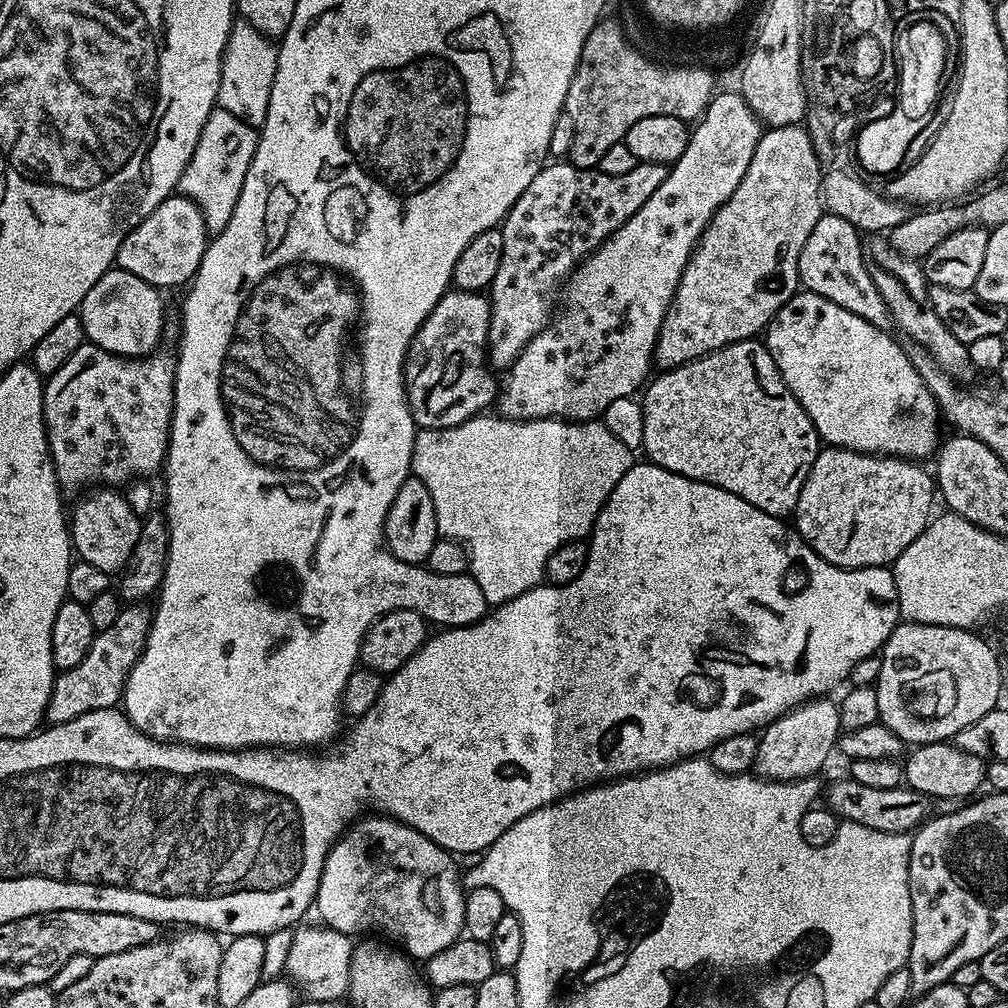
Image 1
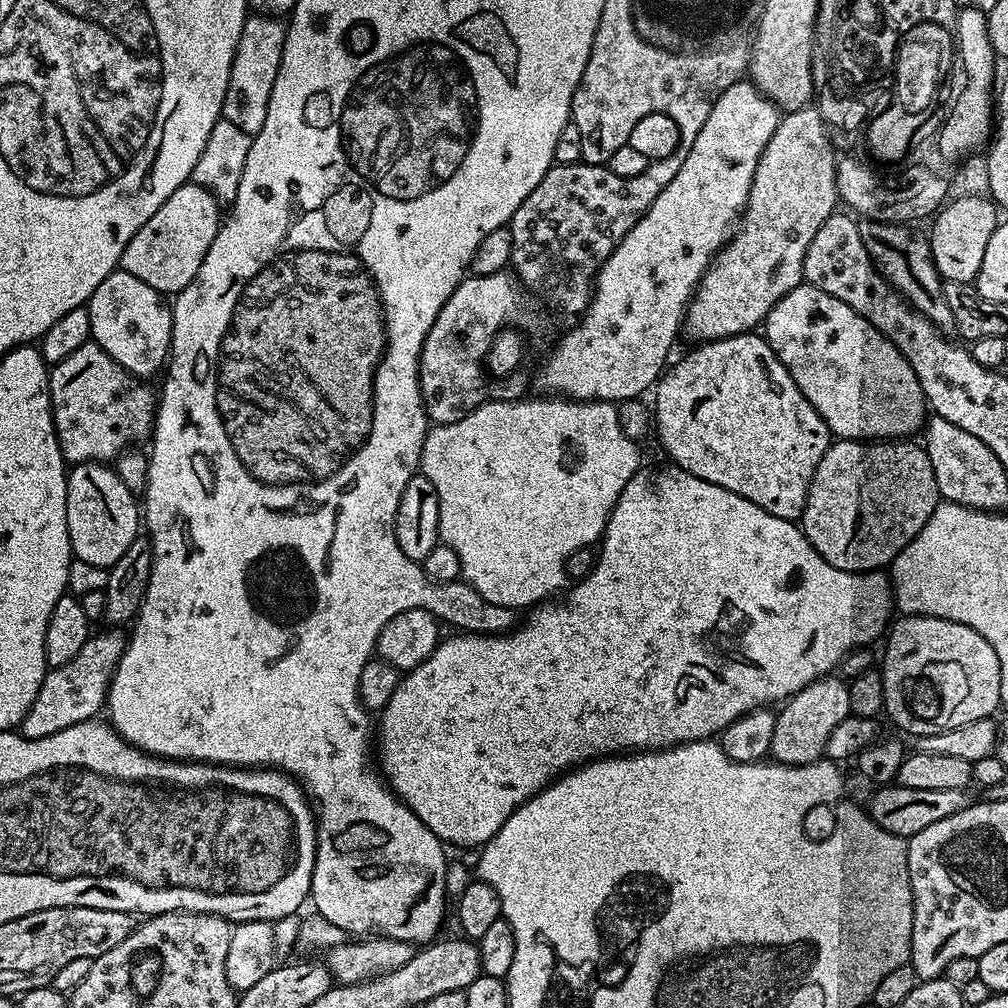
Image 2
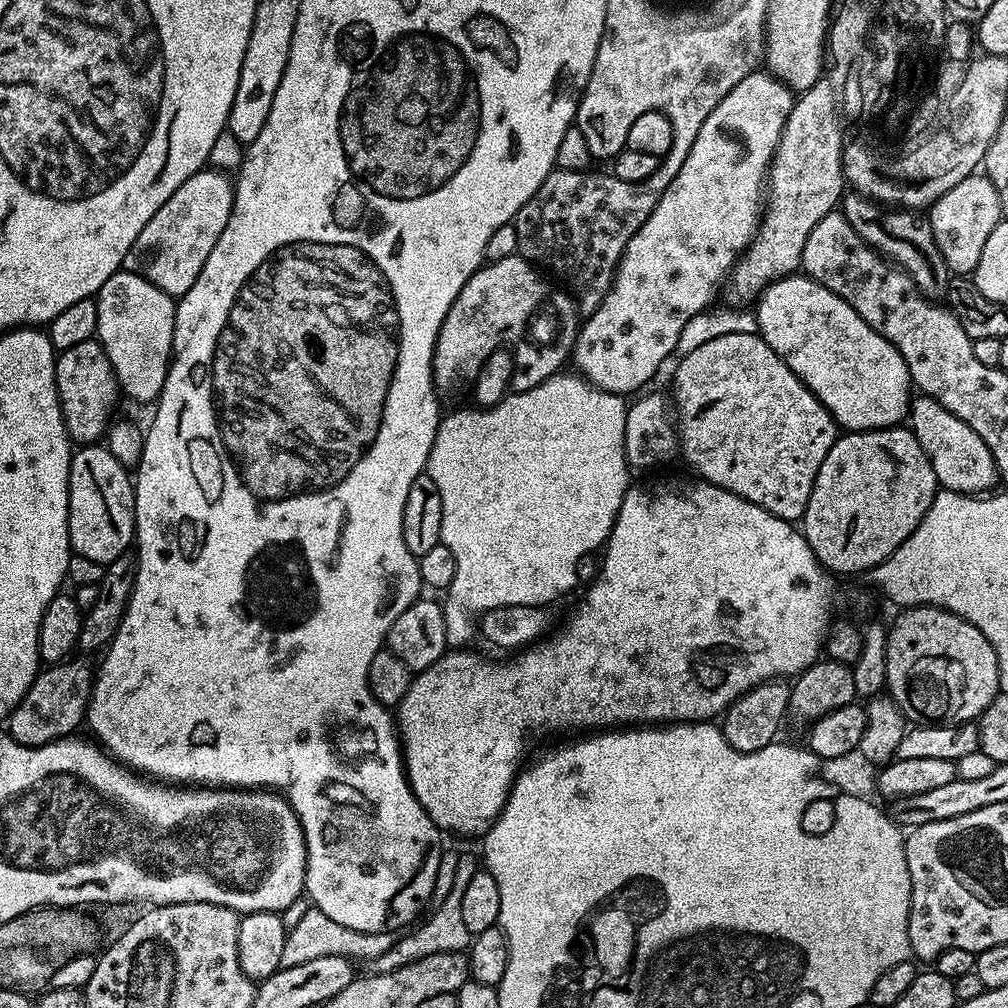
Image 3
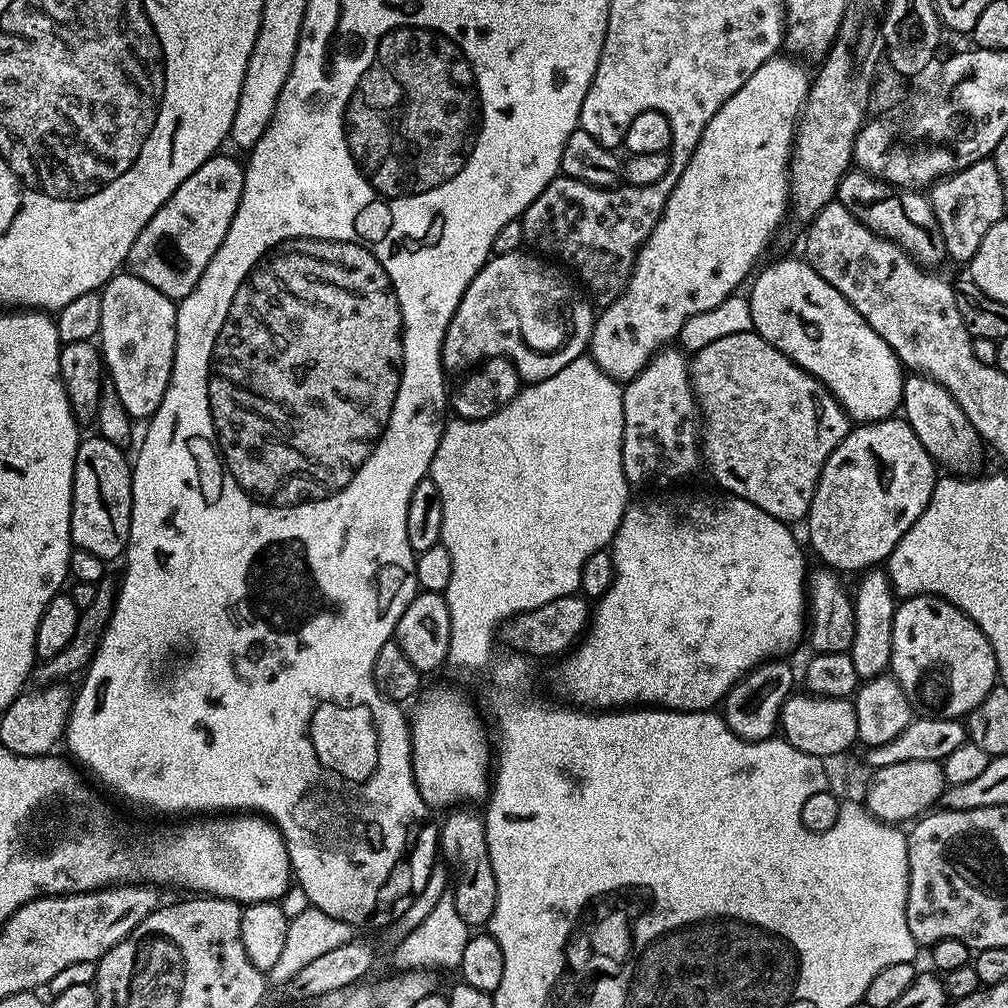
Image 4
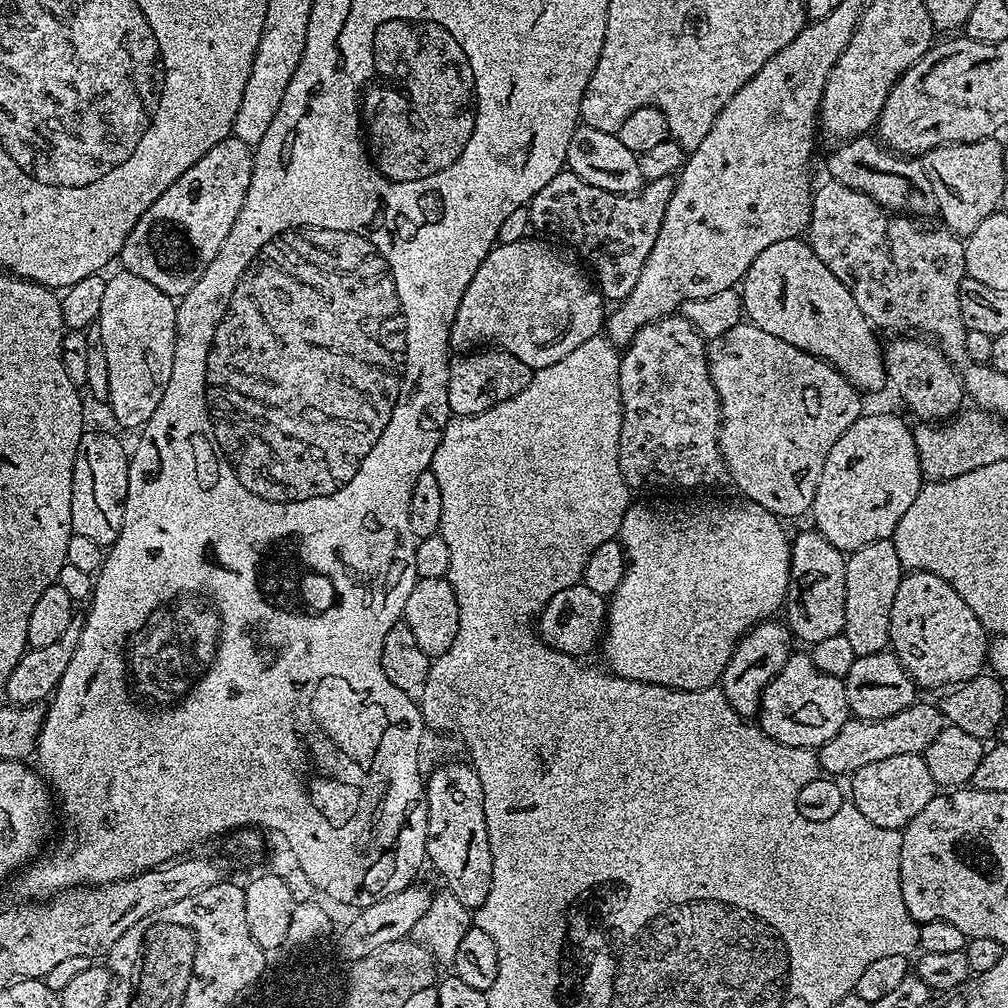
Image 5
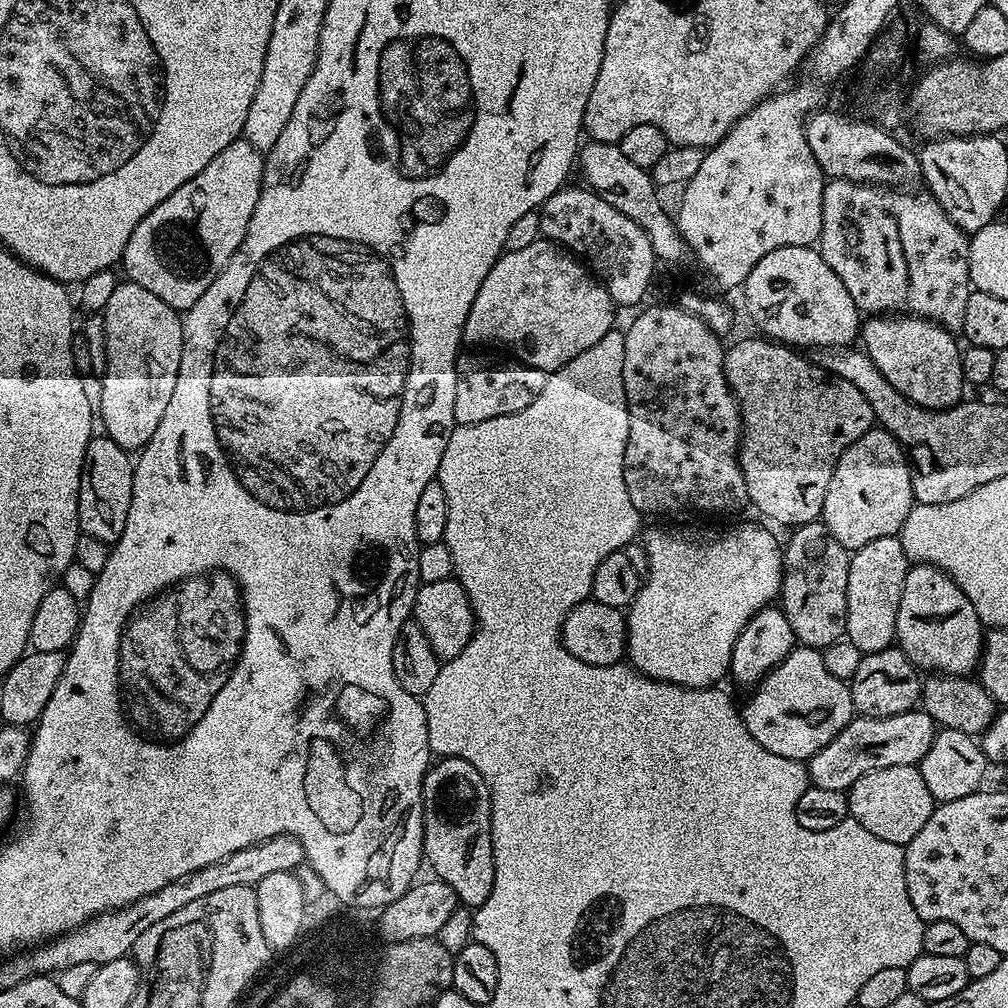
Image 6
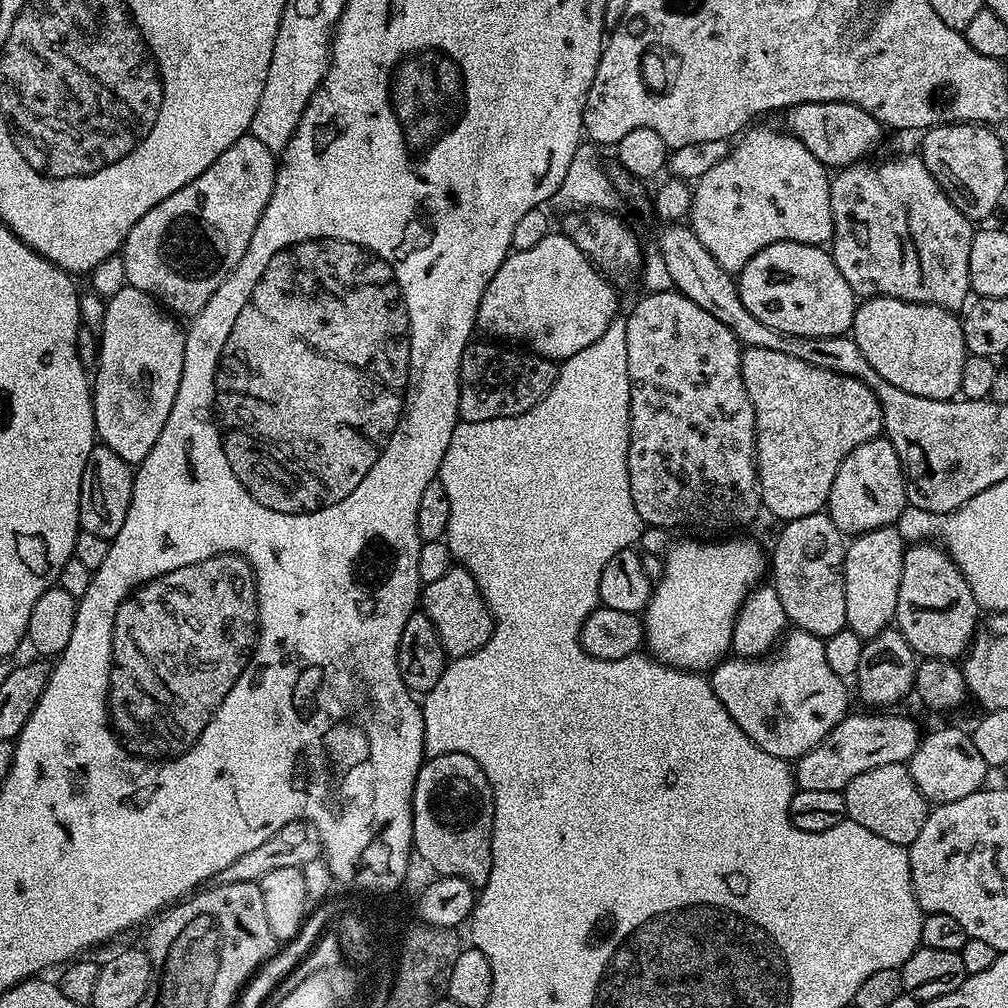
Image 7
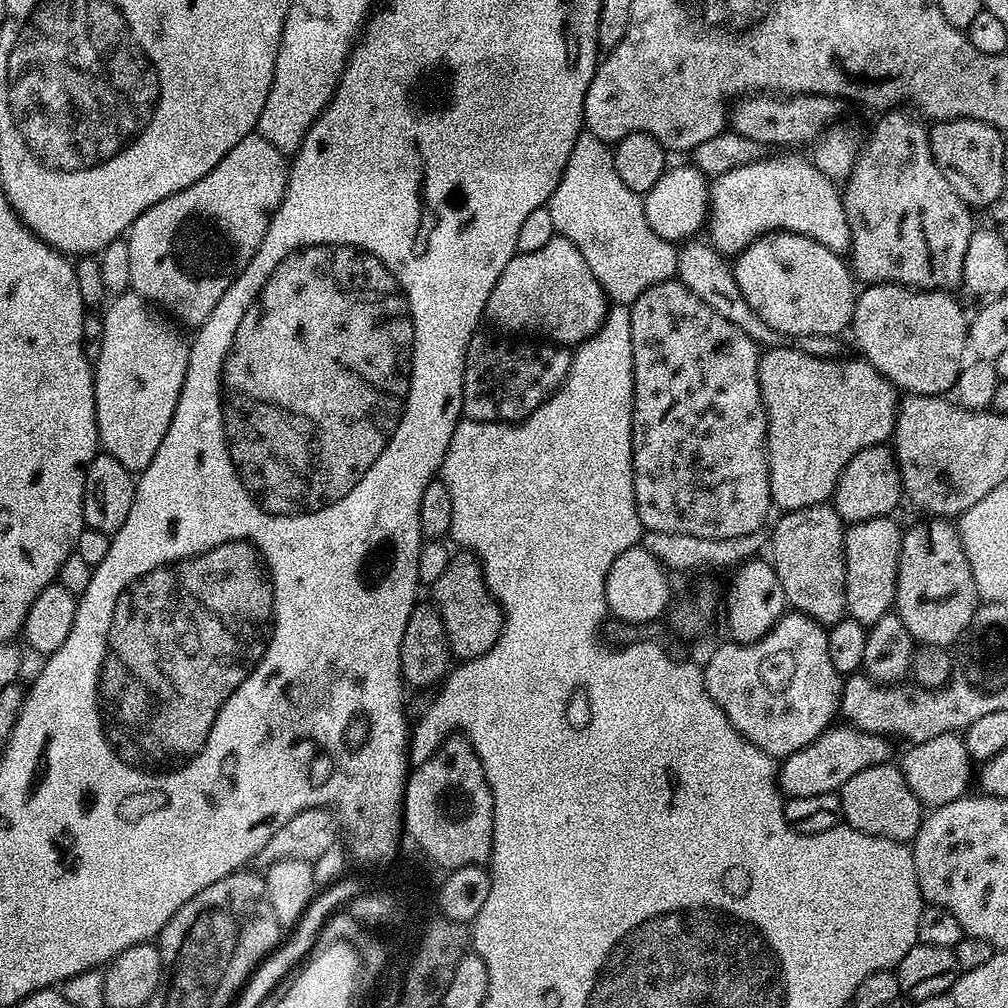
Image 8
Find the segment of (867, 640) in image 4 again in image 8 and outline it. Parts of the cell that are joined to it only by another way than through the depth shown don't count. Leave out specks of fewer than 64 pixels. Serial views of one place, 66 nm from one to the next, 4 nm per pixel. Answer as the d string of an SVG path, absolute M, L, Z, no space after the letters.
M879 516L848 524L844 533L844 561L846 562L846 606L847 615L860 624L871 626L887 612L893 611L896 602L896 579L904 532L895 524L892 516Z

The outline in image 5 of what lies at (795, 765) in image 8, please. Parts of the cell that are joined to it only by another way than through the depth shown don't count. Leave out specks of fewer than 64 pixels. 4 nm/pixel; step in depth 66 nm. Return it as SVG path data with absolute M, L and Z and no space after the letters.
M913 706L899 717L893 717L890 721L883 724L869 724L855 718L849 719L846 727L831 741L819 749L820 764L825 768L827 775L832 778L841 778L840 776L851 777L853 774L861 772L863 768L869 768L880 762L887 760L898 760L910 756L920 756L927 753L938 740L946 728L944 713L939 707L936 708L920 708L921 706Z

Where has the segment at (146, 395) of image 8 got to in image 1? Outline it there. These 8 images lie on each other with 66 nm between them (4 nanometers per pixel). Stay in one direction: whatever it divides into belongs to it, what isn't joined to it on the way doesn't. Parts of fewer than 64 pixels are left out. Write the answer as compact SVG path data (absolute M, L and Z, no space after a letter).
M109 268L106 274L102 274L102 278L98 278L98 282L94 282L94 286L90 286L90 291L86 298L82 298L78 309L87 343L96 344L102 350L113 352L115 356L135 358L155 353L156 343L164 332L164 300L160 296L163 296L161 289L155 288L153 284L142 282L142 278L121 268Z

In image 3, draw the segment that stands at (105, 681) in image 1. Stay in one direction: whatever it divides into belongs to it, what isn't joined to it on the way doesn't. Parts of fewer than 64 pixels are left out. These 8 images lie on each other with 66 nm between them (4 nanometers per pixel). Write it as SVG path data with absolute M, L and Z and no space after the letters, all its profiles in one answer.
M77 658L69 659L36 673L36 680L30 690L18 702L18 706L6 718L6 731L19 744L37 748L55 740L62 740L73 735L76 727L86 720L88 701L92 699L93 665L83 664Z

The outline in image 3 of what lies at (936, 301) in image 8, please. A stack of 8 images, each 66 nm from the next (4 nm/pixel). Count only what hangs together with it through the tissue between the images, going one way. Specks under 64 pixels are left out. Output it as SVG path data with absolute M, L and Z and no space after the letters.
M923 394L917 397L910 404L910 427L930 458L937 485L945 492L961 492L967 496L991 493L995 489L992 487L997 487L998 473L986 442L982 442L982 438L978 438L962 418L950 414L950 410L934 398Z

